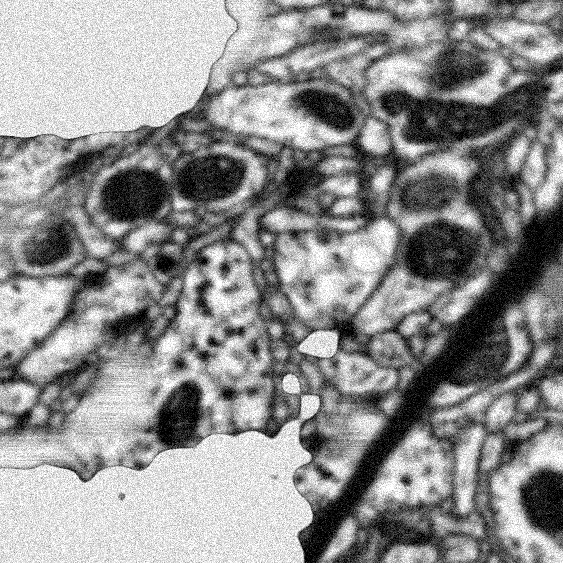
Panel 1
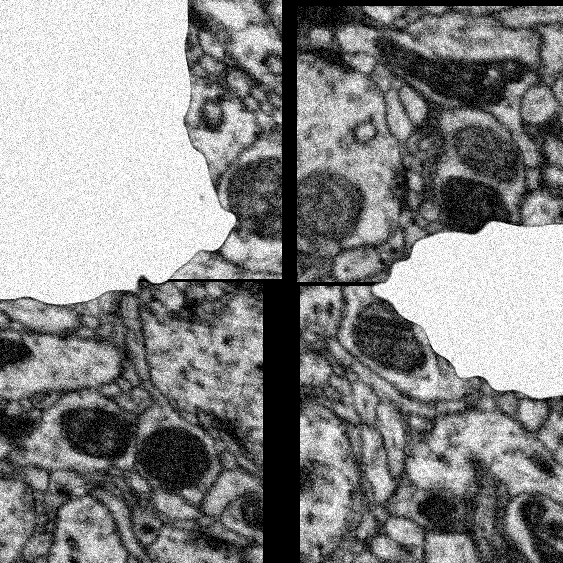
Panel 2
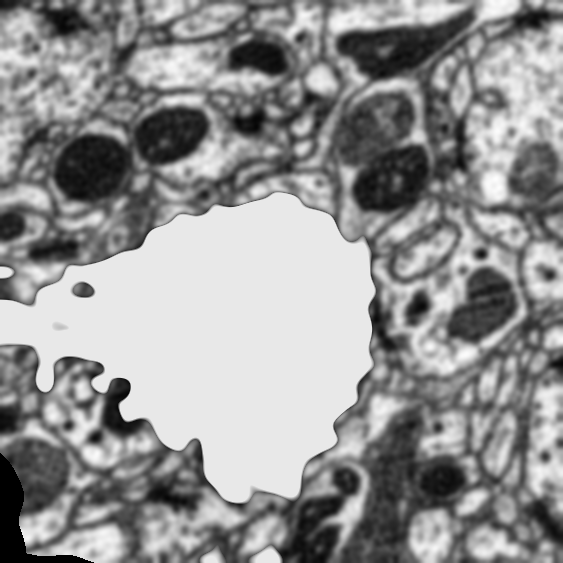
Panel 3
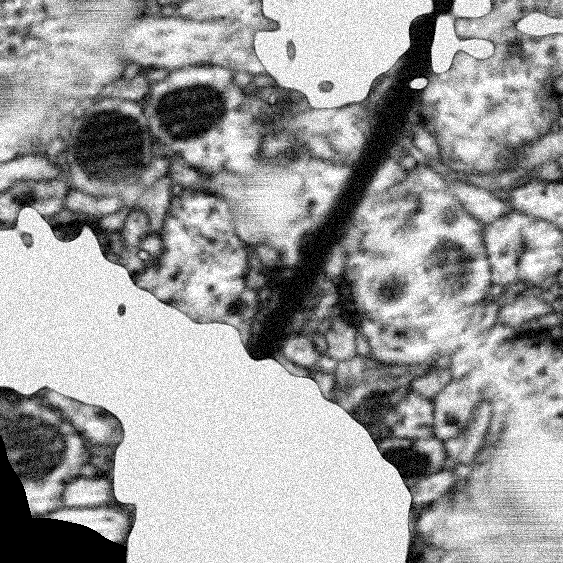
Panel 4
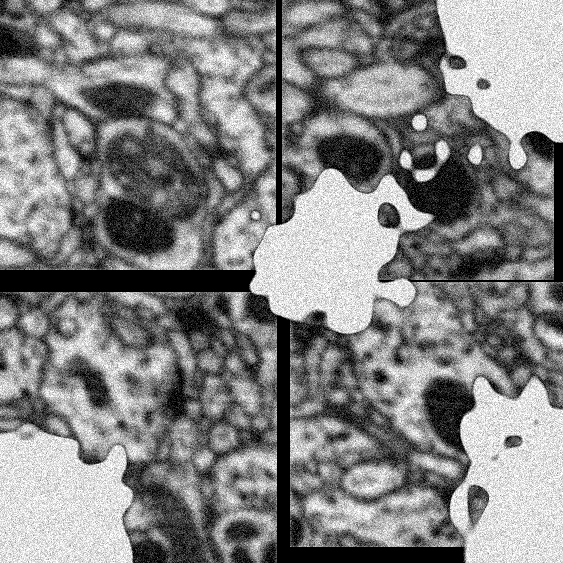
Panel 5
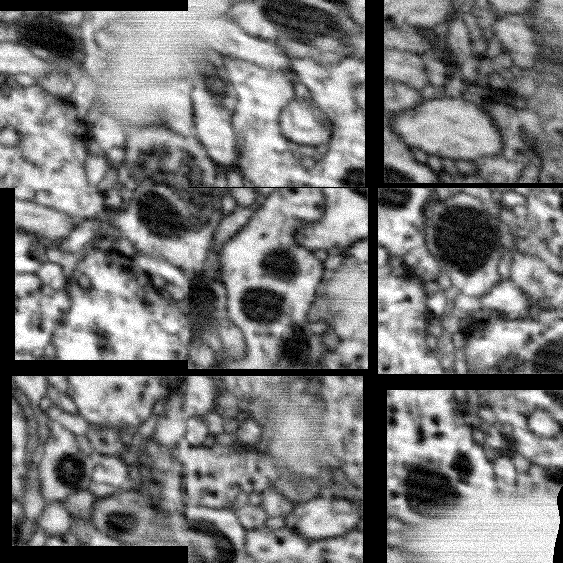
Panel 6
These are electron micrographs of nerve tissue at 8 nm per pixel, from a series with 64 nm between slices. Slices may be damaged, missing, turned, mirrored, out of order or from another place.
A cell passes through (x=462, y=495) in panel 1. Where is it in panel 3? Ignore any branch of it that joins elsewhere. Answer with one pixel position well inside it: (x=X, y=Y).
(x=489, y=380)

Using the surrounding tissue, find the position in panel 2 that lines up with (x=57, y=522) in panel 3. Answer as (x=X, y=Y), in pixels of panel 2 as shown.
(x=244, y=246)

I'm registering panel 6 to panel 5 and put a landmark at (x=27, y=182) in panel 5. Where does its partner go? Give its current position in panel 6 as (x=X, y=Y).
(x=52, y=179)

